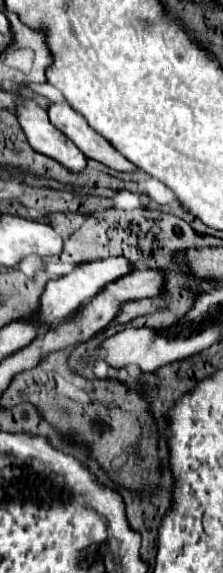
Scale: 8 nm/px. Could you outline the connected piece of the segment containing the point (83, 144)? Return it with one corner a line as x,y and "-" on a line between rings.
52,102
48,108
50,114
50,122
62,130
88,158
94,158
106,166
110,166
112,170
134,170
134,166
98,132
94,132
88,122
76,112
72,110
68,104
64,102

